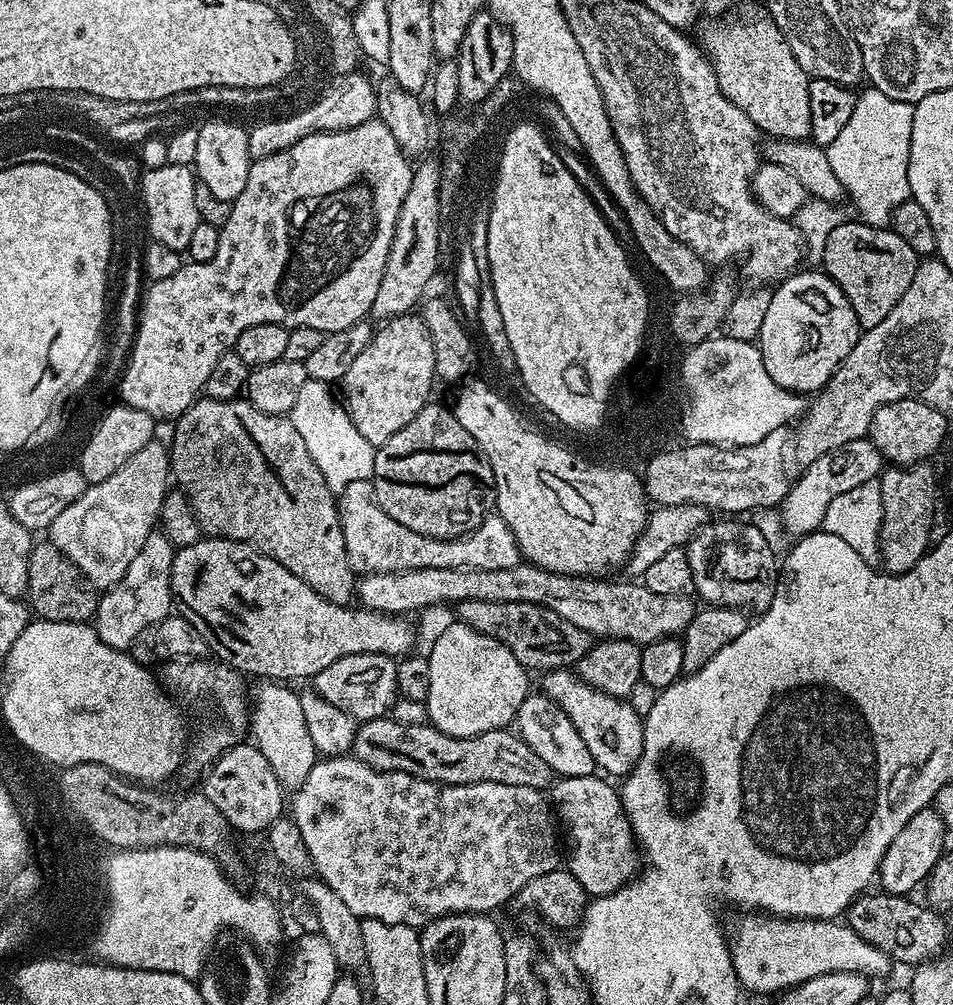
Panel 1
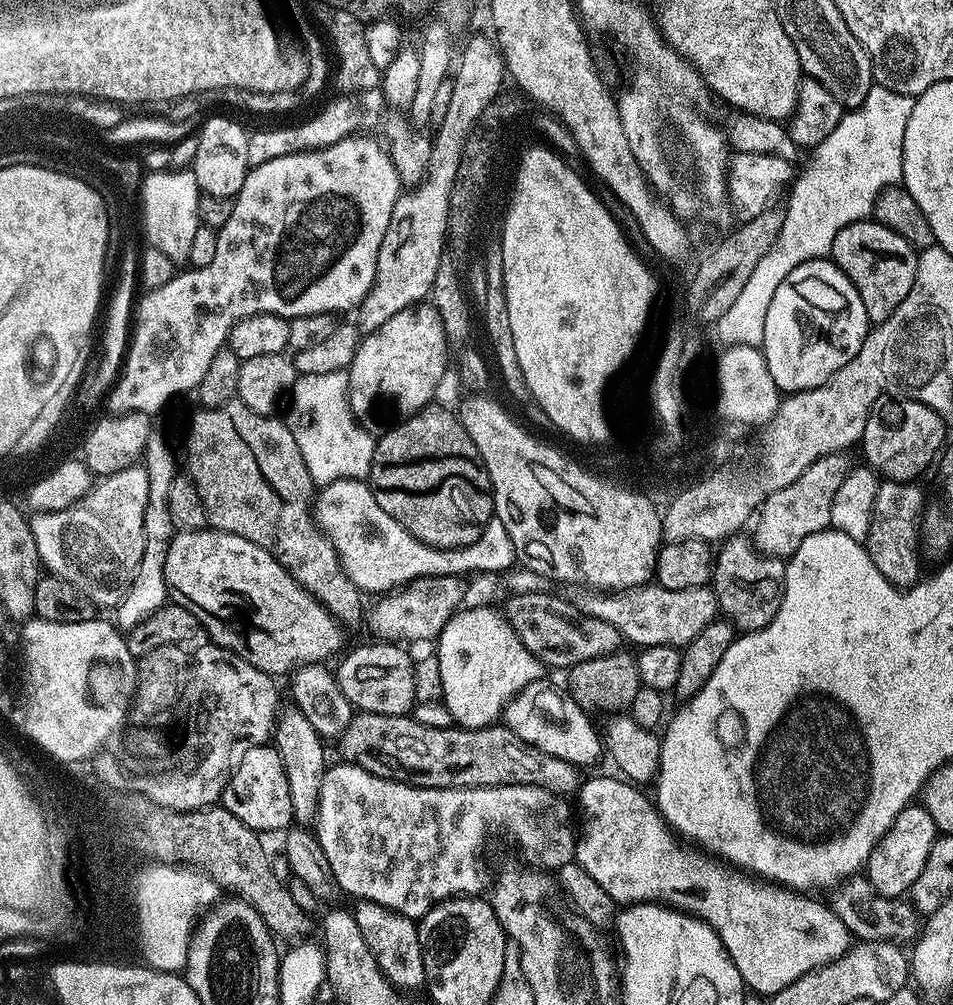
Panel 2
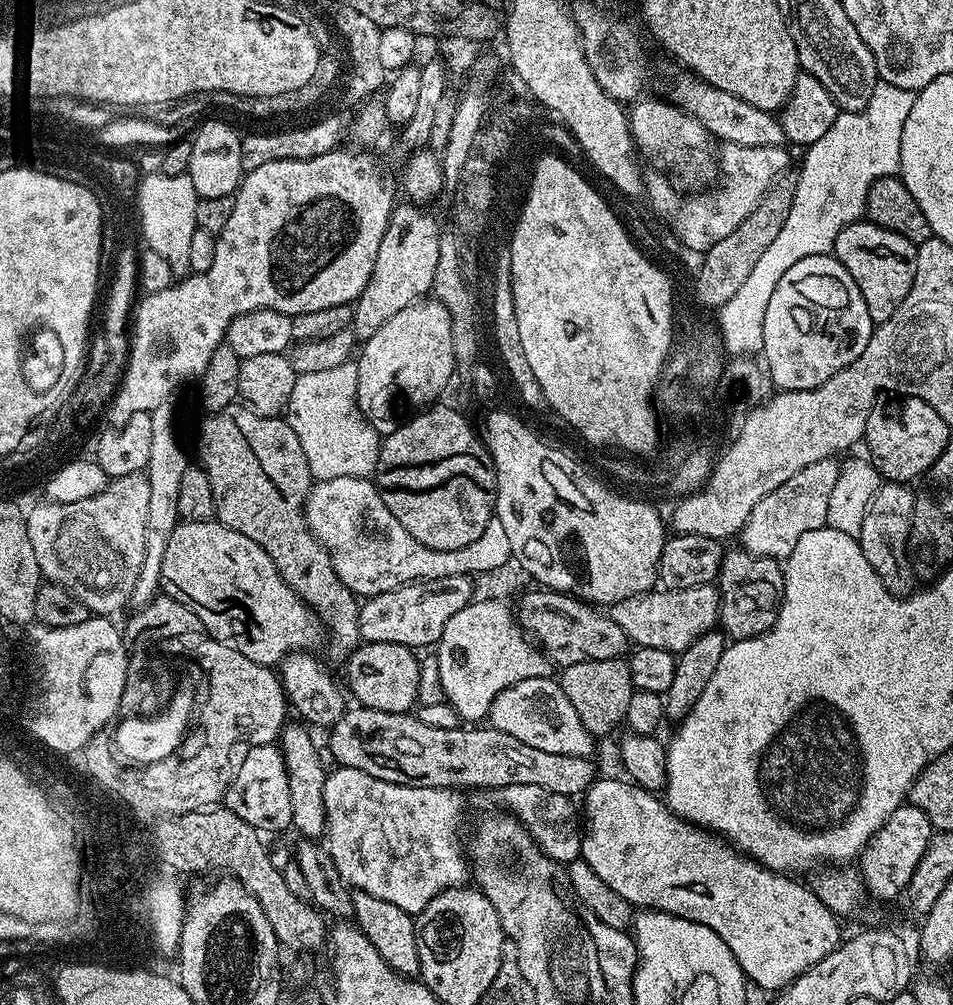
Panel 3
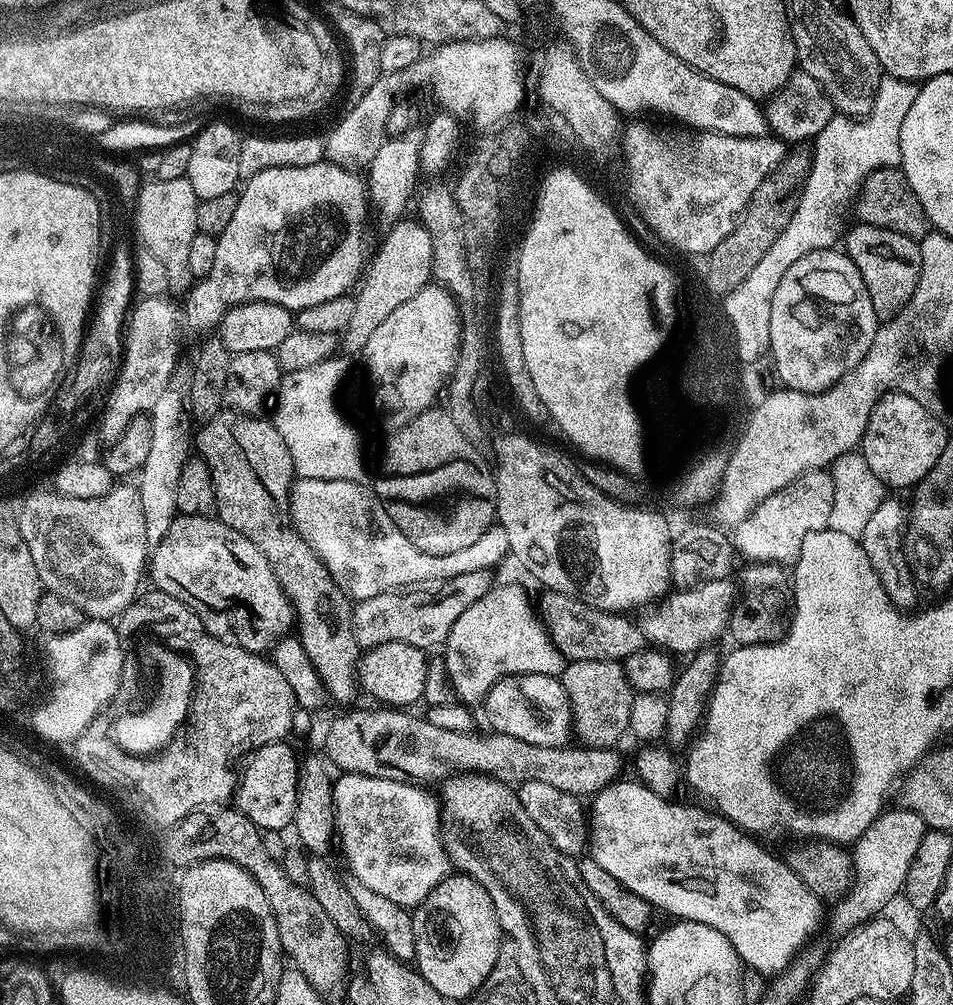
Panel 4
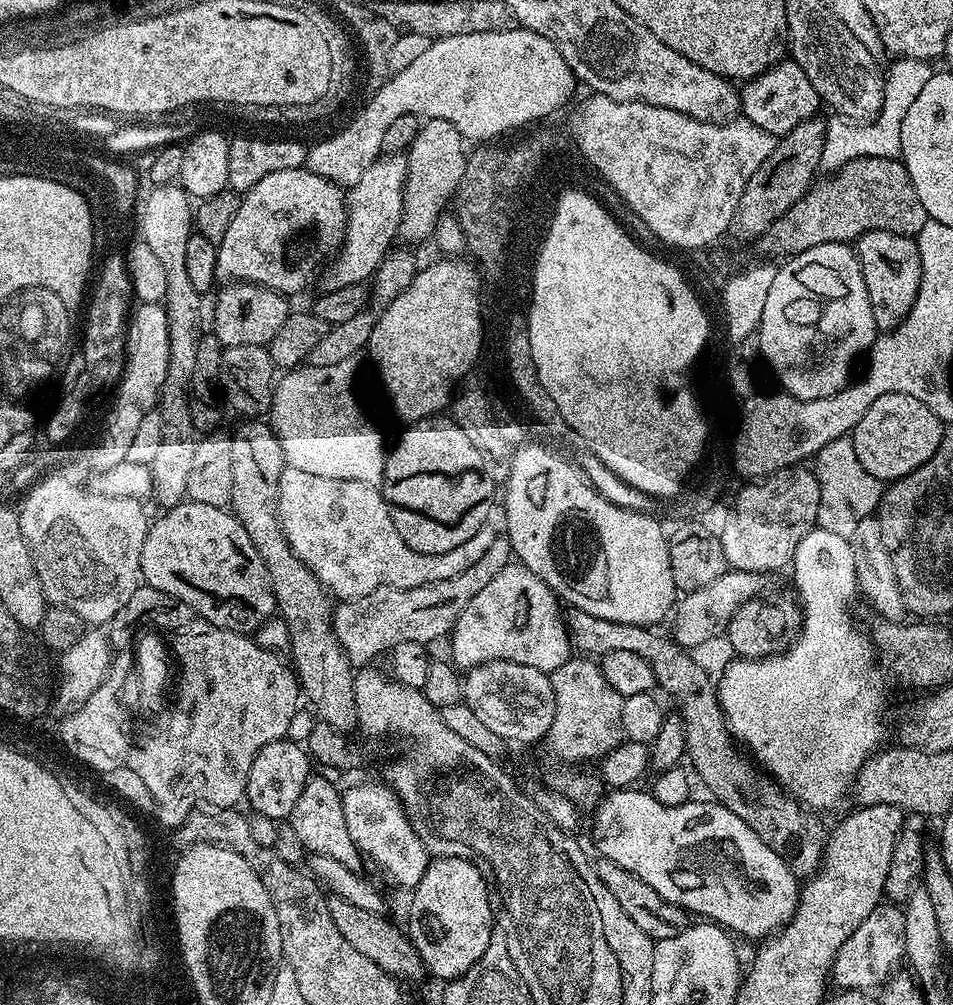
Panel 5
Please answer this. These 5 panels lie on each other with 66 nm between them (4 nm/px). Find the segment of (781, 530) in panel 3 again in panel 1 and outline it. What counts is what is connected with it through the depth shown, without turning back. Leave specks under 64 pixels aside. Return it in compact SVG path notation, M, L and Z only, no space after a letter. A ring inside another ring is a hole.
M865 438L846 442L846 446L838 446L822 454L803 471L797 480L795 477L782 505L784 524L796 538L806 536L821 527L826 506L830 506L830 502L838 498L838 494L846 494L846 490L854 490L854 486L865 484L868 480L876 480L882 471L882 457L871 439Z

